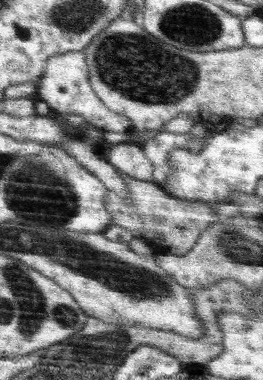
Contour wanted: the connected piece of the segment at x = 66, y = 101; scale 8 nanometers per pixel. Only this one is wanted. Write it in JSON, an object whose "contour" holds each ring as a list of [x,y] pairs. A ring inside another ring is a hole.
{"contour":[[[83,51],[53,56],[47,60],[44,74],[38,78],[38,92],[35,98],[46,102],[54,112],[79,114],[85,118],[86,123],[89,122],[94,128],[102,131],[118,133],[134,131],[133,122],[127,116],[110,110],[92,90],[89,81],[91,73]]]}

